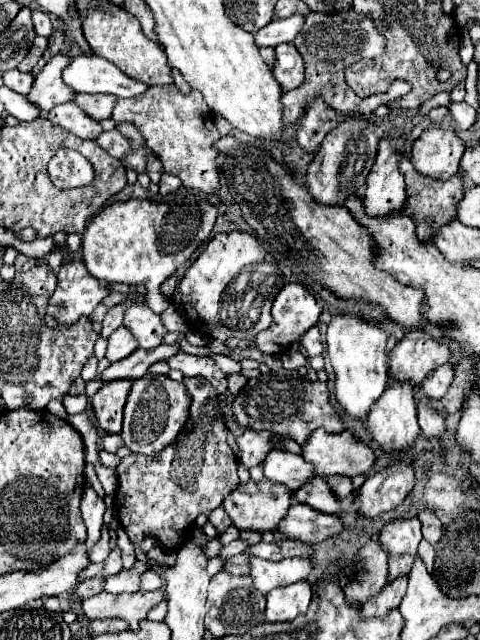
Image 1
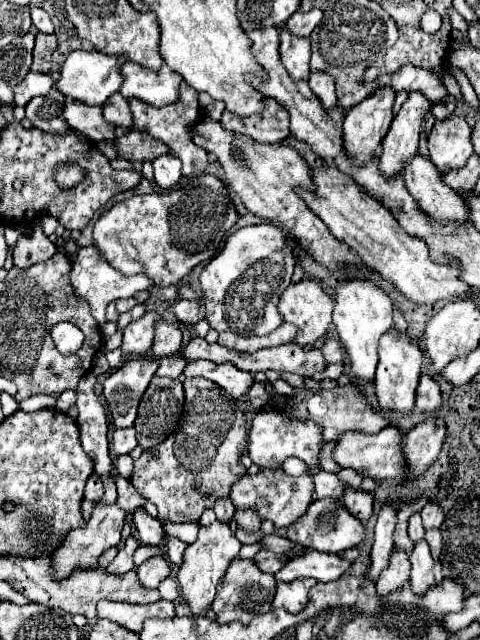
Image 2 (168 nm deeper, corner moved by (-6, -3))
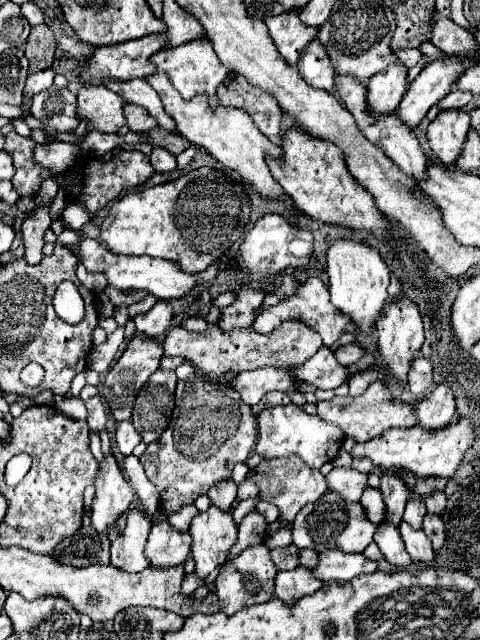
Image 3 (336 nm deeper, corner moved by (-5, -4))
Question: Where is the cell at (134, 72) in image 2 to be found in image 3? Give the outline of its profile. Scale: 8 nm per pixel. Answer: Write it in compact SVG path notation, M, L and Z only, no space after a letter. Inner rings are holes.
M207 37L183 43L179 47L175 47L175 49L163 49L163 51L155 53L151 59L155 59L157 71L163 71L163 73L169 75L173 87L181 93L183 99L191 99L193 95L205 93L205 95L211 97L211 105L213 107L219 105L219 101L215 97L215 89L225 79L225 75L231 73L231 69L223 67L223 63L219 61L219 57L213 51L213 43Z

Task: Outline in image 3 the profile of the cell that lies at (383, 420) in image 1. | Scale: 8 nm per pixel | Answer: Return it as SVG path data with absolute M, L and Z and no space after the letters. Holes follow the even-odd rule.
M401 295L397 299L389 299L383 307L383 315L377 319L377 333L379 333L379 341L377 341L379 353L383 357L387 373L391 377L395 377L399 385L405 387L407 385L407 371L413 361L413 355L415 355L415 351L421 349L423 339L425 339L419 307L411 299L407 299L405 295Z

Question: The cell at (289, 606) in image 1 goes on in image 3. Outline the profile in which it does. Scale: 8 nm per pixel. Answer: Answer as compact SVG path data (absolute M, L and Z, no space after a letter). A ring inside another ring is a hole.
M299 565L291 571L279 571L275 577L275 595L293 605L299 597L311 595L323 587L323 581L313 575L311 569Z

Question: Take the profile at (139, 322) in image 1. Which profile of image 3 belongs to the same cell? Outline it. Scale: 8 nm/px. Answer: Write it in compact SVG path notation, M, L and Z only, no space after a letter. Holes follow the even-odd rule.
M295 319L283 321L269 335L261 335L261 333L253 331L253 327L247 327L247 329L237 327L231 331L221 331L217 323L209 325L205 333L189 333L181 327L171 327L163 341L165 355L179 355L179 357L191 361L203 373L213 373L217 377L225 377L225 375L237 377L243 371L251 371L251 369L259 369L259 367L267 367L267 365L299 367L315 355L321 345L323 343L321 343L319 333L315 333L311 327L307 327L305 323L295 321Z

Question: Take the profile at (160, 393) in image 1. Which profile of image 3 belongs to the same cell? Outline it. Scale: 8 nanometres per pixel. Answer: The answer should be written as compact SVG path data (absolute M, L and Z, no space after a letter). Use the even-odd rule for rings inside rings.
M157 369L141 387L131 419L145 443L153 443L167 429L175 407L175 385L175 371Z

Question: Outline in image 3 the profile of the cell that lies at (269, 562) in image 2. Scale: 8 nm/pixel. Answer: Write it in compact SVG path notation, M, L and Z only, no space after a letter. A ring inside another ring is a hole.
M289 545L289 547L283 547L283 549L273 549L271 557L273 557L279 571L295 569L299 565L299 549L295 545Z

